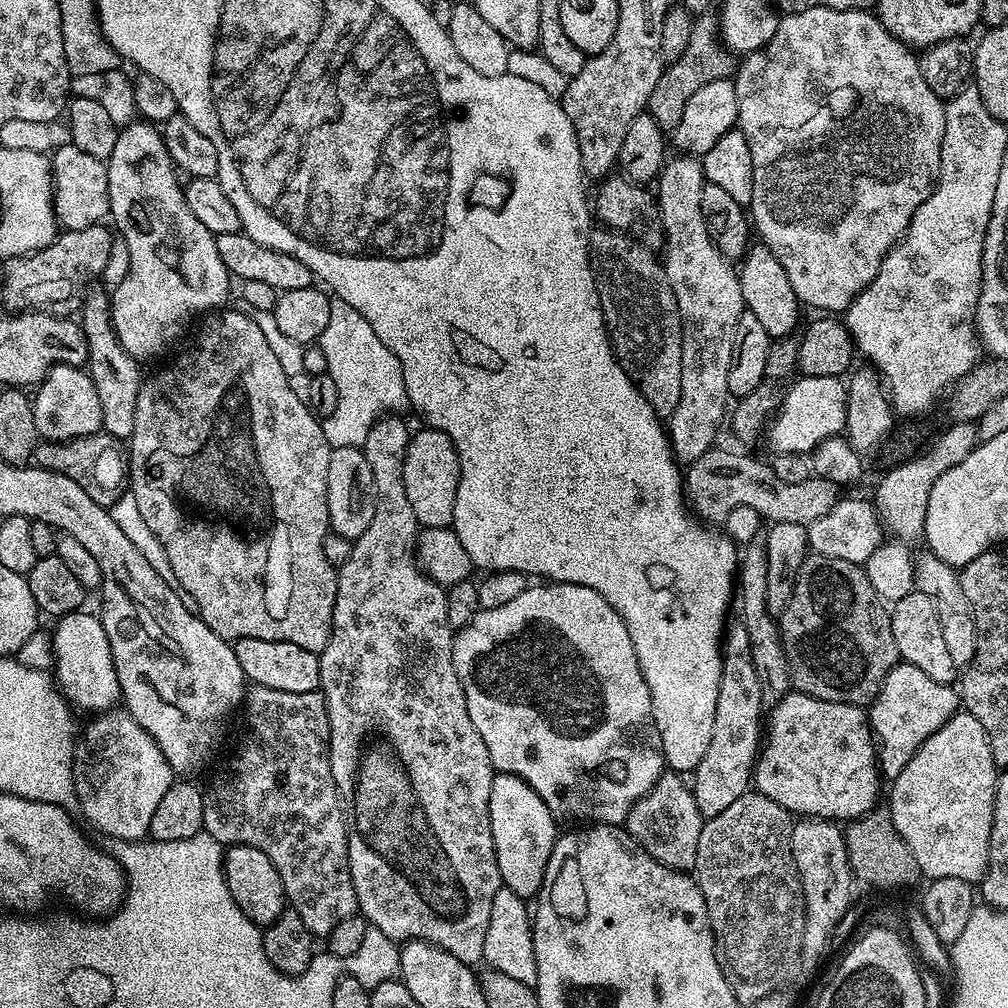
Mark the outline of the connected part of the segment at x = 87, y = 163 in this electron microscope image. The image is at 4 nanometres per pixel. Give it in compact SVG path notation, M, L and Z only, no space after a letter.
M64 142L64 145L59 148L60 145L50 156L52 161L52 205L56 208L59 227L73 232L74 230L82 230L91 224L101 223L109 215L107 163L94 158L94 154L86 154L86 150L78 150L78 146L74 146L70 142Z

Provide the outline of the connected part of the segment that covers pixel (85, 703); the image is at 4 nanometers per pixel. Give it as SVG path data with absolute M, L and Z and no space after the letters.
M88 610L71 612L55 621L56 632L51 633L52 651L54 653L54 680L65 700L73 709L99 714L117 707L121 699L120 683L114 666L114 658L110 654L110 642L106 638L106 630L102 626L99 615L88 613Z

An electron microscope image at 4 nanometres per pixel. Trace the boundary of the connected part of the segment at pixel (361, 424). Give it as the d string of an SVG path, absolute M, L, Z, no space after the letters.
M338 299L332 300L330 322L326 322L326 330L322 330L318 345L326 354L330 378L334 378L334 386L338 386L338 406L334 406L334 414L322 420L326 442L333 449L342 446L359 448L366 442L366 434L370 434L376 420L399 413L400 407L408 404L402 366L386 342L374 334L370 322L366 322L354 306Z

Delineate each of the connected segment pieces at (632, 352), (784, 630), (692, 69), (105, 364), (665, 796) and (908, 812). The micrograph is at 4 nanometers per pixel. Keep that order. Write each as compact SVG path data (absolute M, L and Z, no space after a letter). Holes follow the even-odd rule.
M607 226L593 227L588 236L588 257L590 270L594 274L594 282L598 290L598 298L604 315L604 329L608 331L608 341L612 343L612 354L622 366L622 370L634 383L637 390L650 402L657 416L667 418L678 406L678 398L682 398L682 338L684 325L680 322L678 302L674 298L674 290L664 273L663 263L647 248L647 243L637 237L617 232Z
M809 554L804 559L804 564L800 568L800 573L796 579L794 586L794 594L790 598L790 602L786 606L786 610L779 613L778 623L780 625L780 637L784 643L786 650L786 658L790 666L790 678L792 679L792 688L798 692L804 692L807 696L813 696L819 700L826 702L838 702L839 704L858 704L861 706L867 705L869 701L875 697L880 690L880 684L886 678L886 674L890 674L890 670L900 660L900 651L898 646L894 646L894 630L892 629L892 617L889 609L882 603L879 594L871 586L869 578L867 578L863 567L859 564L851 564L842 558L826 558ZM848 680L856 680L848 688Z
M705 14L693 19L690 30L690 46L686 46L682 58L671 61L659 76L658 83L648 99L647 111L651 114L660 128L666 132L673 131L682 118L684 107L690 97L702 86L712 81L729 79L738 67L738 60L732 52L726 50L718 35L718 24L711 15Z
M91 293L84 299L80 311L80 325L87 338L89 376L98 391L102 403L103 431L119 440L129 439L134 428L134 409L137 405L138 390L143 384L139 363L133 359L118 342L111 321L111 301L107 295Z
M671 770L665 771L658 782L645 796L637 800L630 810L626 827L636 843L662 866L675 872L688 872L695 869L698 854L698 834L702 834L705 817L700 815L692 789L683 775Z
M957 710L943 726L938 730L934 730L934 734L930 734L930 738L926 738L926 742L916 751L914 758L910 758L910 762L906 762L902 774L894 777L891 781L892 808L890 807L890 815L892 825L896 827L898 834L906 842L910 854L916 859L916 867L921 873L924 871L925 874L928 875L928 878L932 880L940 878L960 878L969 882L979 882L984 879L984 871L988 868L990 826L992 825L992 815L994 814L994 786L996 785L997 775L998 769L994 758L990 754L990 746L986 738L986 730L982 730L982 722L978 722L978 718L974 718L974 714Z

